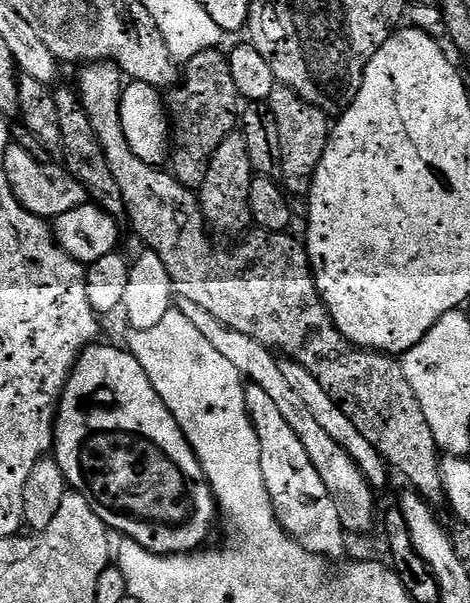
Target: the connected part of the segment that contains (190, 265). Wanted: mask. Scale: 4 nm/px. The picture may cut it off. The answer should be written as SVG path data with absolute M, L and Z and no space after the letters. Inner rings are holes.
M96 60L94 64L83 64L81 70L83 73L79 76L77 91L85 106L85 114L89 114L89 122L93 122L97 142L101 150L105 150L105 162L109 162L109 170L113 178L117 178L117 187L121 189L121 198L127 211L126 223L131 223L132 230L147 243L144 245L155 252L161 262L165 262L174 295L179 300L194 302L201 306L201 310L209 310L217 322L225 322L225 326L237 330L237 334L249 334L249 338L305 366L305 370L309 370L309 374L321 382L325 394L329 394L329 398L333 398L333 402L345 410L345 418L349 418L349 422L353 422L353 426L357 426L361 434L373 442L388 465L394 471L396 468L424 500L435 506L439 506L439 503L442 505L445 497L441 478L441 450L433 438L433 430L429 430L429 422L425 422L421 402L417 402L417 394L413 394L413 386L409 386L409 378L405 378L402 363L385 352L373 352L369 348L350 344L341 330L337 330L323 301L323 293L315 285L315 275L311 272L304 241L294 240L290 231L251 230L238 242L232 243L235 244L232 248L218 248L203 222L198 195L177 182L170 171L141 162L141 158L133 154L129 138L125 138L125 130L121 130L121 98L125 77L118 66L109 60Z

